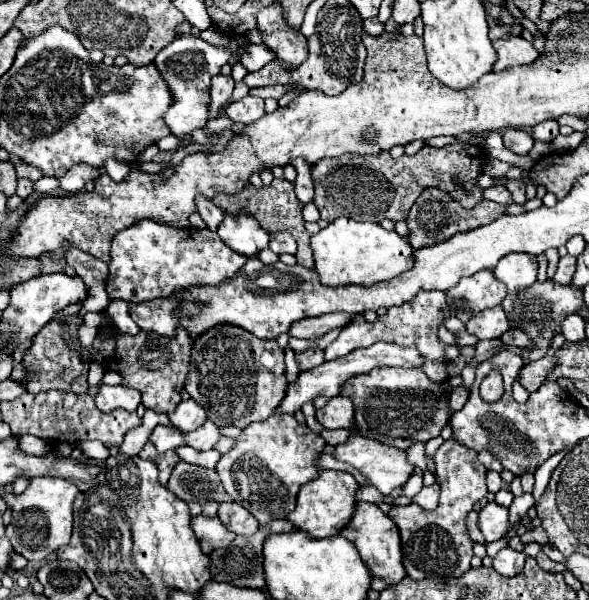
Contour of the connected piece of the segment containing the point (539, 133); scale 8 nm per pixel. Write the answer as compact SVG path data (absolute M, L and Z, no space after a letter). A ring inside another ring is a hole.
M544 121L544 123L538 123L530 129L532 137L536 141L542 141L542 143L550 143L556 135L558 135L558 123L556 121Z

